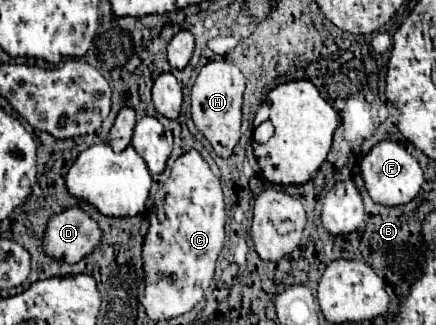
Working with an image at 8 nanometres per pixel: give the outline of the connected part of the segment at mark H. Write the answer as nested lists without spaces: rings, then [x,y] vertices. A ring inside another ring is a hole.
[[[211,61],[207,63],[191,89],[191,115],[197,129],[207,137],[213,145],[215,153],[221,157],[229,157],[233,147],[239,143],[241,135],[241,99],[245,91],[245,77],[231,61]]]

